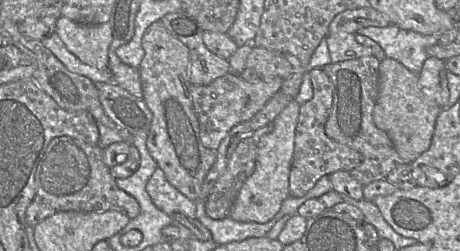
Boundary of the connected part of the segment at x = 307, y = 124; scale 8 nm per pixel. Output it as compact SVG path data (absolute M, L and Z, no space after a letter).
M320 68L309 71L309 76L313 87L313 97L299 109L289 175L289 194L292 197L304 196L321 177L329 176L337 171L350 172L363 160L359 152L336 142L325 134L324 128L333 102L332 83L328 75Z

